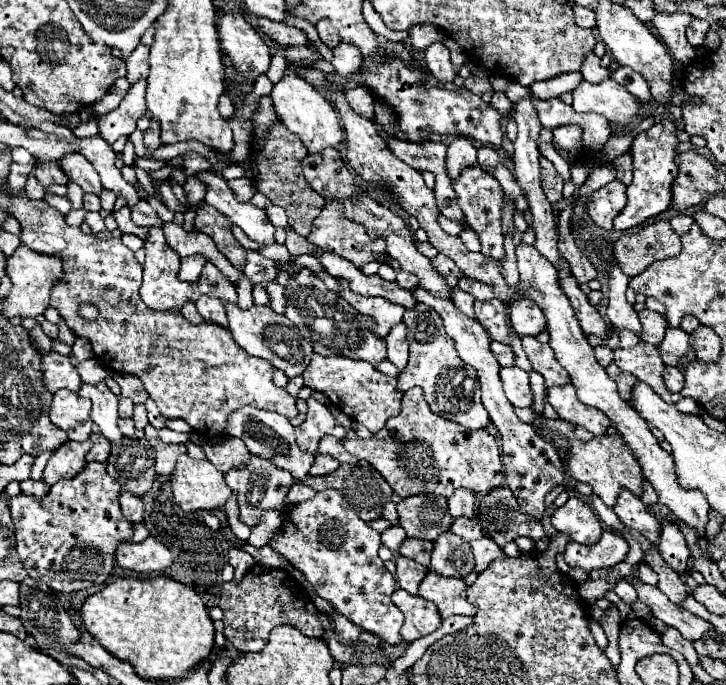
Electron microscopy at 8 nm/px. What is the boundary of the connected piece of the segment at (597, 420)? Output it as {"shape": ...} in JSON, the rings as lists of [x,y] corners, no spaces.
{"shape":[[[572,384],[548,388],[546,400],[552,404],[552,408],[556,410],[556,414],[562,420],[568,420],[576,426],[582,426],[592,434],[604,434],[610,426],[610,420],[604,412],[600,412],[598,408],[592,408],[588,404],[582,404],[578,400]]]}

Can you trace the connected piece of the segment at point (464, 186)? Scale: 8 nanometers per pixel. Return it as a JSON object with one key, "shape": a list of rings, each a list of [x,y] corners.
{"shape":[[[470,166],[470,168],[464,168],[460,178],[454,180],[452,186],[456,190],[458,204],[464,210],[468,224],[476,230],[476,234],[478,234],[478,238],[482,242],[482,250],[480,252],[484,256],[490,256],[490,258],[496,258],[496,260],[504,260],[506,252],[504,252],[504,242],[502,242],[504,236],[502,236],[502,222],[500,222],[504,192],[502,192],[498,180],[494,176],[490,176],[488,172],[484,172],[480,166]]]}

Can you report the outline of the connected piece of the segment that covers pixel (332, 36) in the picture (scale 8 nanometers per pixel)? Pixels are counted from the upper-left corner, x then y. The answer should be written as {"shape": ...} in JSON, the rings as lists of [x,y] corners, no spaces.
{"shape":[[[320,20],[320,22],[316,24],[316,30],[318,30],[318,34],[320,34],[320,40],[322,40],[328,48],[338,46],[340,36],[336,34],[336,30],[330,26],[330,22],[328,22],[328,20]]]}

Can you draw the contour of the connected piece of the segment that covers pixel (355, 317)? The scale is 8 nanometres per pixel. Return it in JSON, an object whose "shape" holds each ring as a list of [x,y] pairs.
{"shape":[[[294,260],[278,264],[278,270],[290,272],[284,294],[288,298],[286,316],[296,324],[306,340],[312,342],[316,354],[322,356],[346,356],[350,360],[364,360],[378,366],[386,360],[386,342],[372,332],[372,318],[360,316],[348,302],[340,300],[336,292],[326,290],[322,280],[310,268],[296,268]]]}

